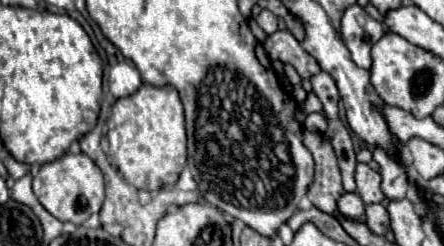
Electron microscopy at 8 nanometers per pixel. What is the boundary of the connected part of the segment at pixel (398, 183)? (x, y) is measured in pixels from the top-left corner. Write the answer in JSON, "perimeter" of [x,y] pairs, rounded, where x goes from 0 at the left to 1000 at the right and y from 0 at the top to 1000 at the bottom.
{"perimeter":[[[845,602],[840,650],[854,667],[854,707],[863,724],[858,764],[876,813],[908,813],[921,764],[921,683],[885,650],[867,610]]]}

